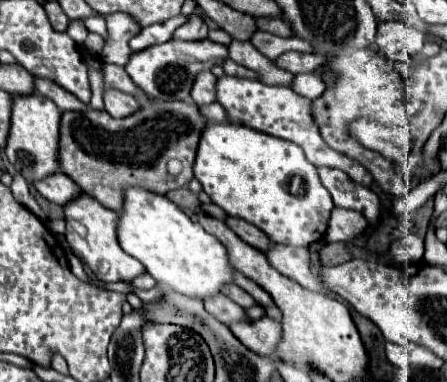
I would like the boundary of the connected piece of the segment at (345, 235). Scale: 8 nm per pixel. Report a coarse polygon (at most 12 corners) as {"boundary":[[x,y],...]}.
{"boundary":[[333,209],[325,243],[347,243],[367,229],[359,211]]}

